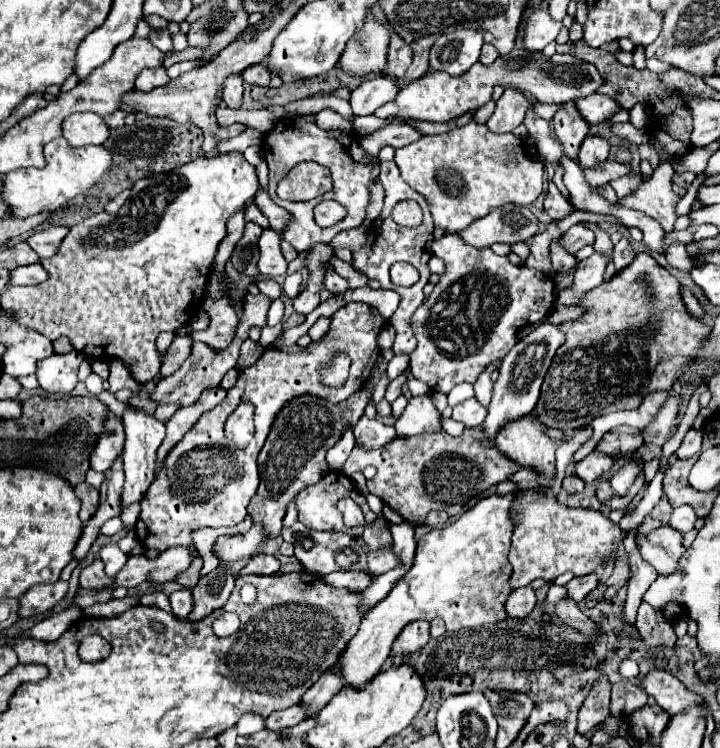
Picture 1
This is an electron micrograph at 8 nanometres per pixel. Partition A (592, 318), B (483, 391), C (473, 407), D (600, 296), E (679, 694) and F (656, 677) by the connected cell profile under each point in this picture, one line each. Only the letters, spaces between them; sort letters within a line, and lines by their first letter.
A D
B
C
E F

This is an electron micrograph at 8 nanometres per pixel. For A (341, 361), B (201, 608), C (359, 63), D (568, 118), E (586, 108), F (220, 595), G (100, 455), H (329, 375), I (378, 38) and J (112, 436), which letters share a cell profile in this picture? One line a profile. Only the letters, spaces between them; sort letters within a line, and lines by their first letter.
A H
B F
C I
D
E
G J

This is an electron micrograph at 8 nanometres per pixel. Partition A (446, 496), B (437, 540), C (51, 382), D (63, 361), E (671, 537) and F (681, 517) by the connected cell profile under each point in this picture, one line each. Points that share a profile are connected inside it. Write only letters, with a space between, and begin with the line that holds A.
A
B
C D
E
F

